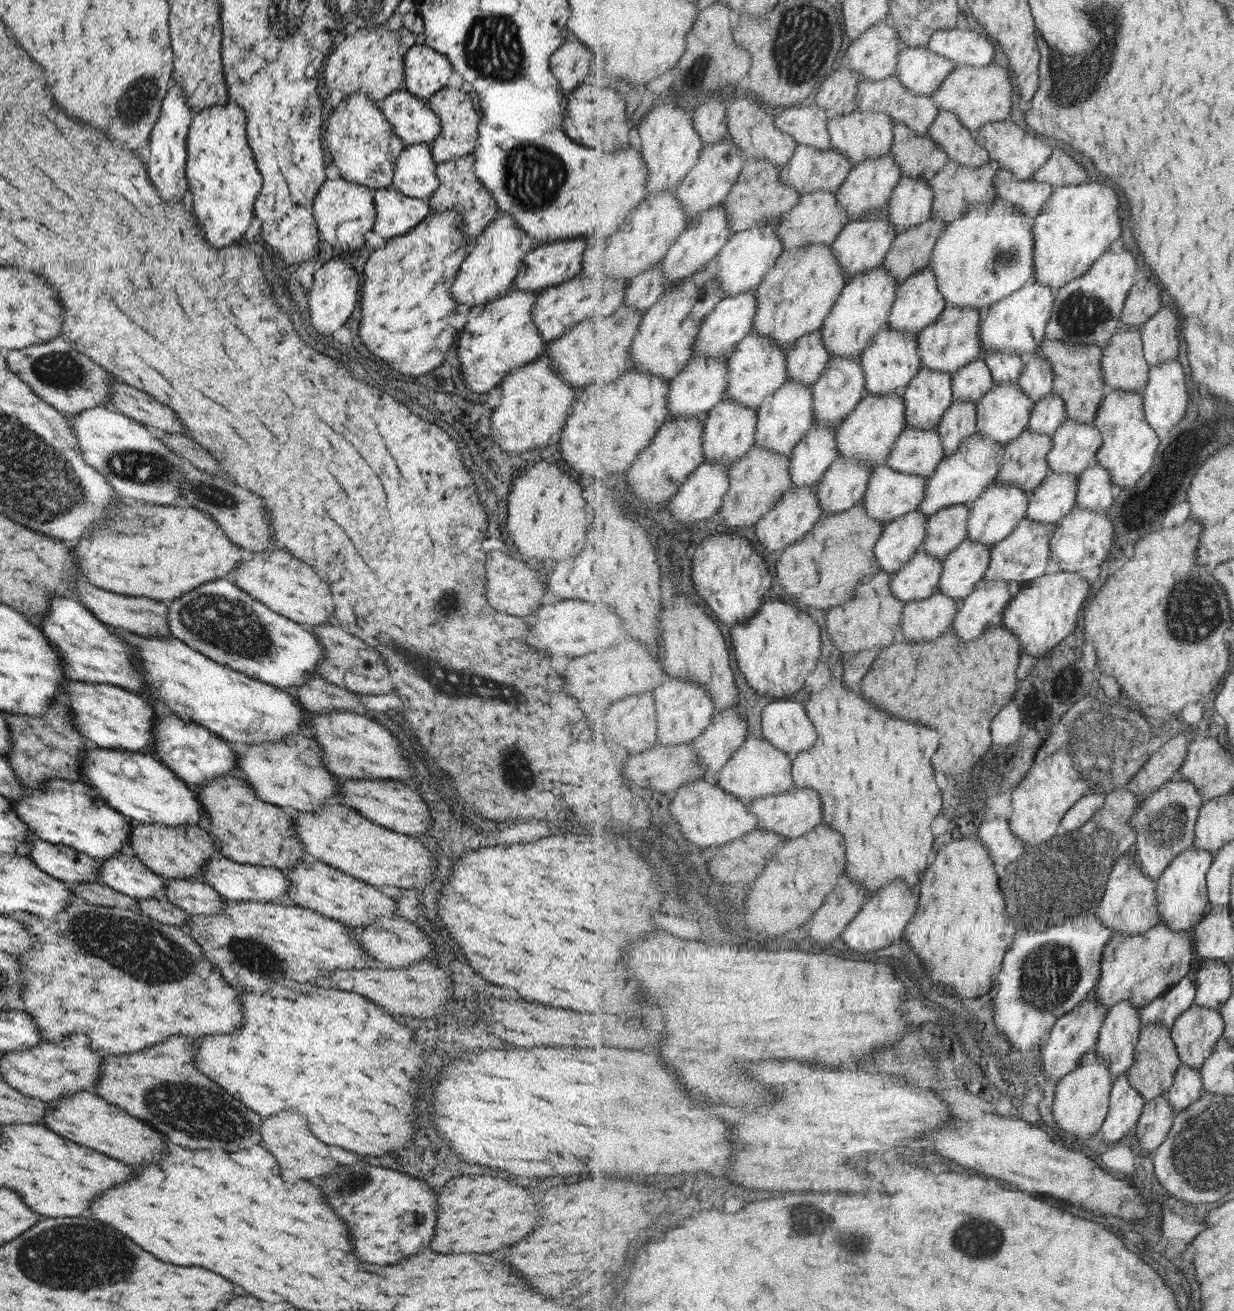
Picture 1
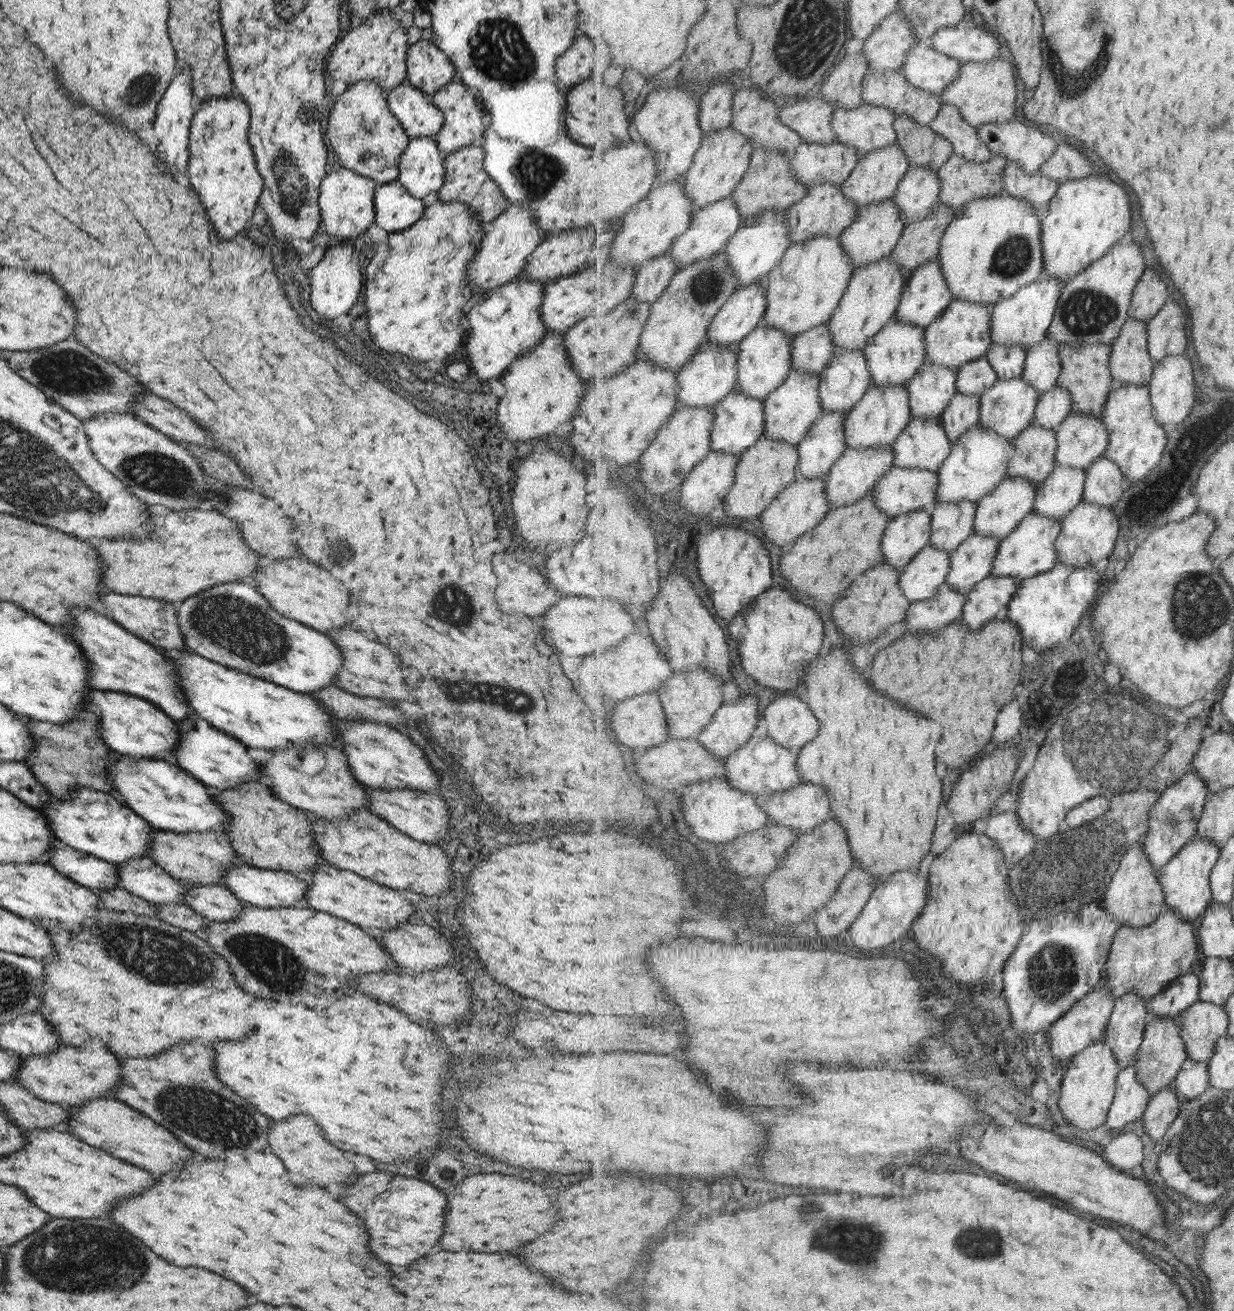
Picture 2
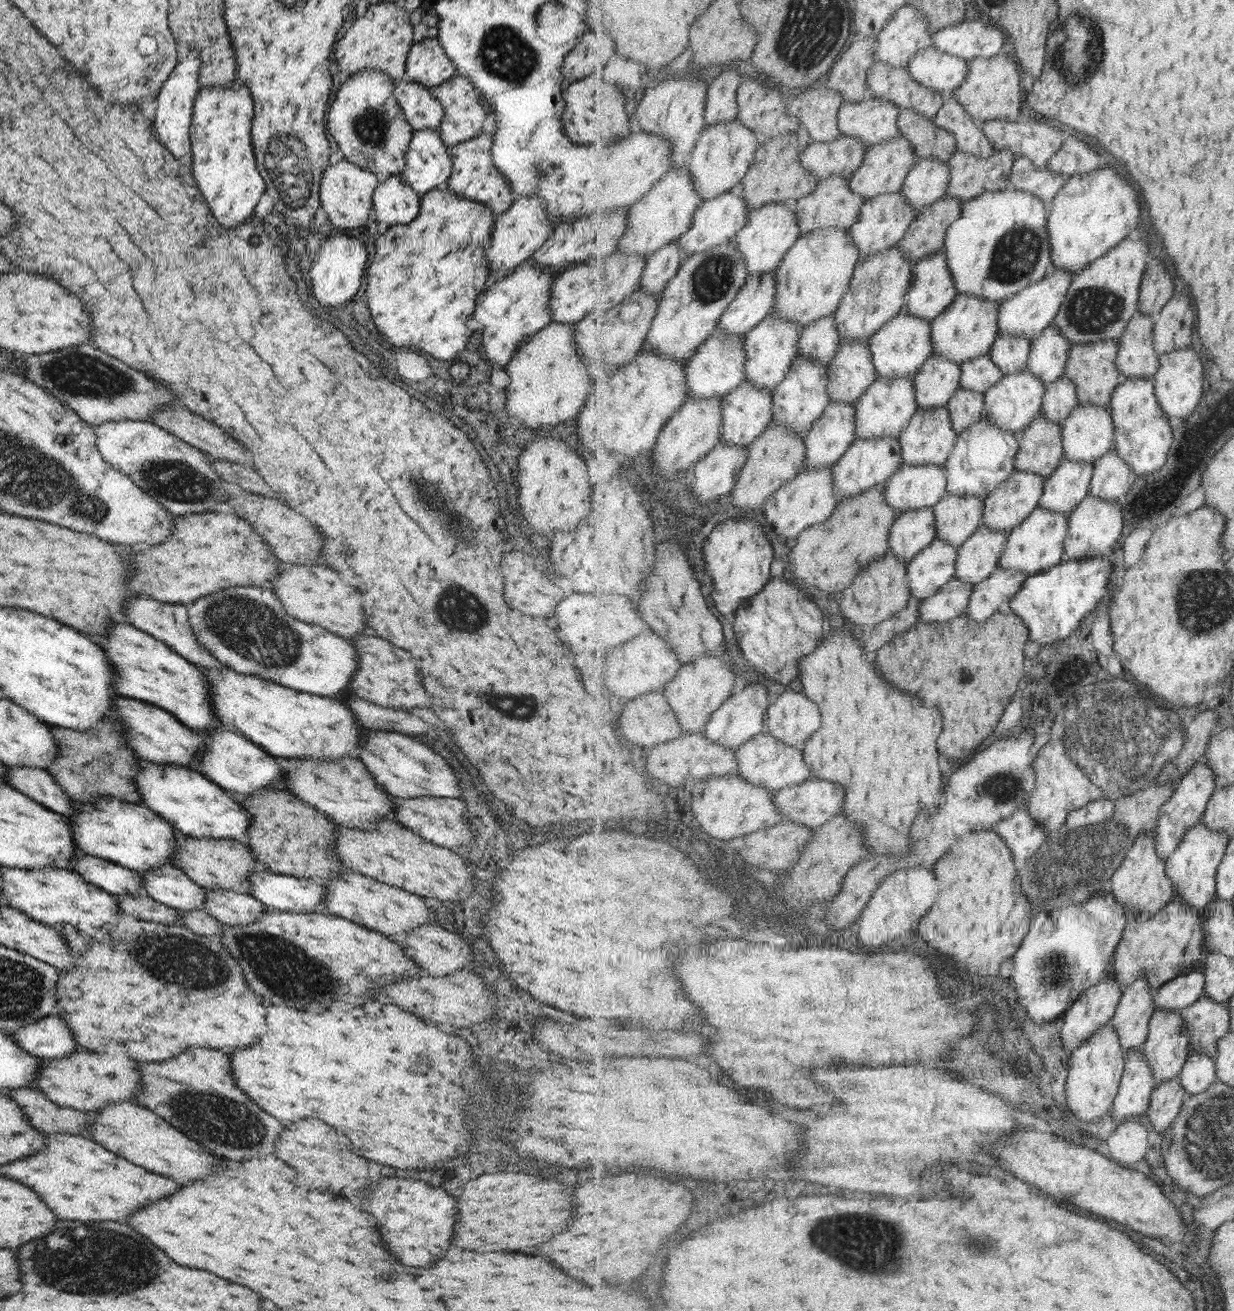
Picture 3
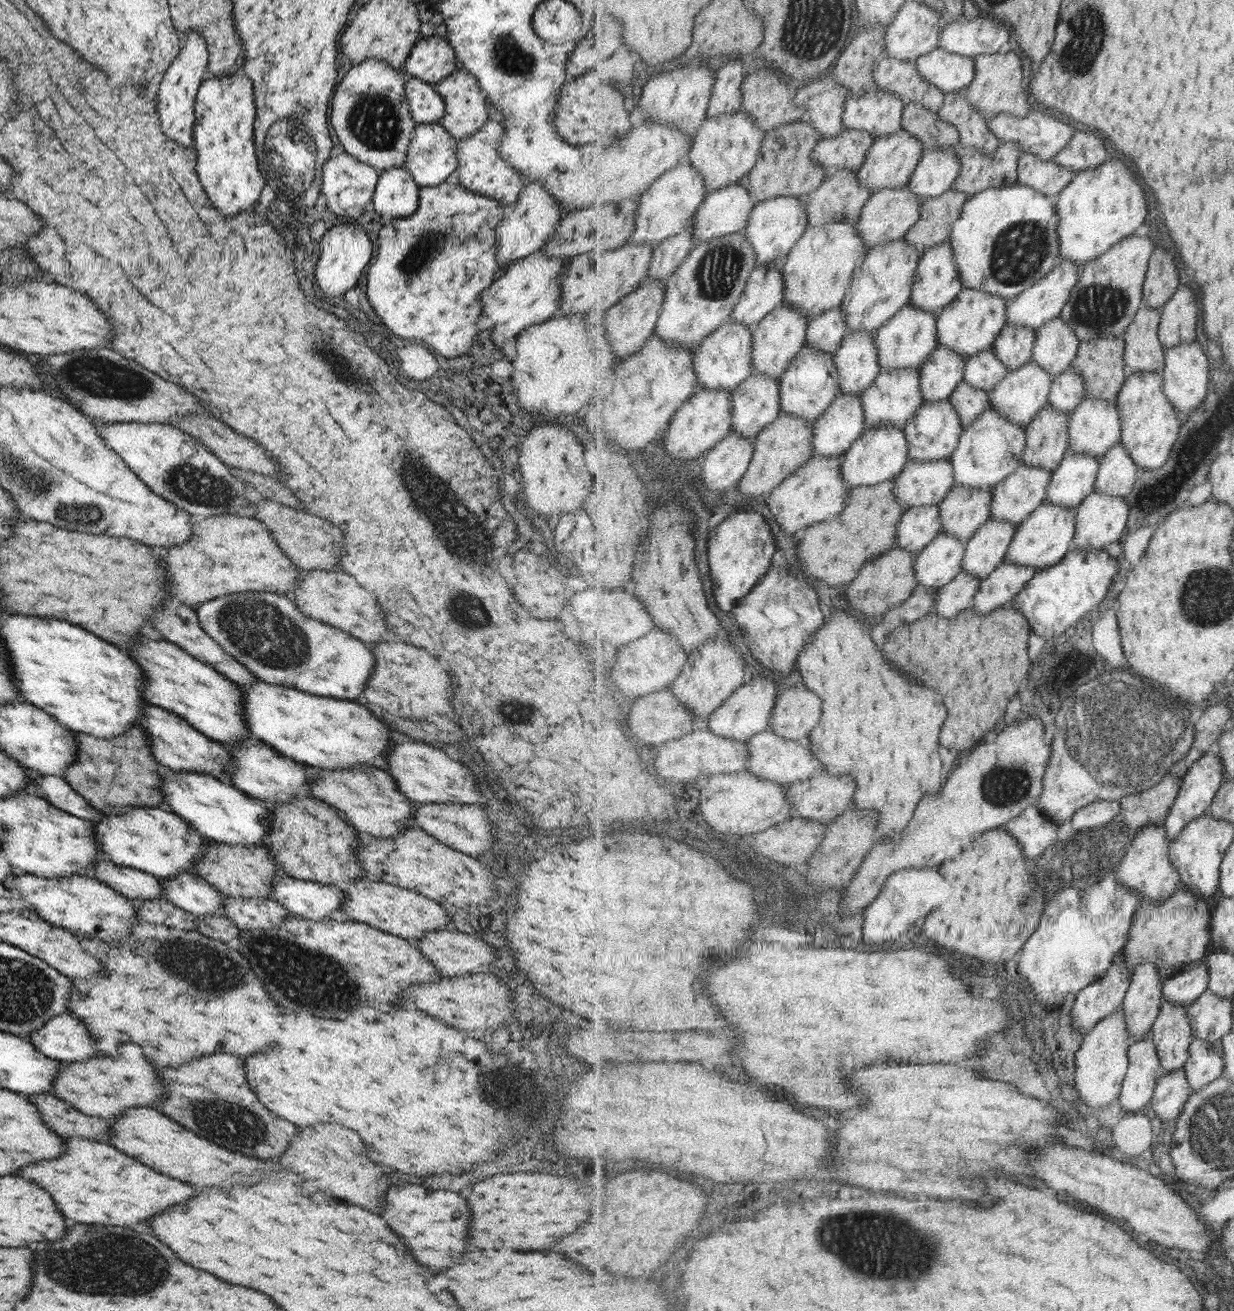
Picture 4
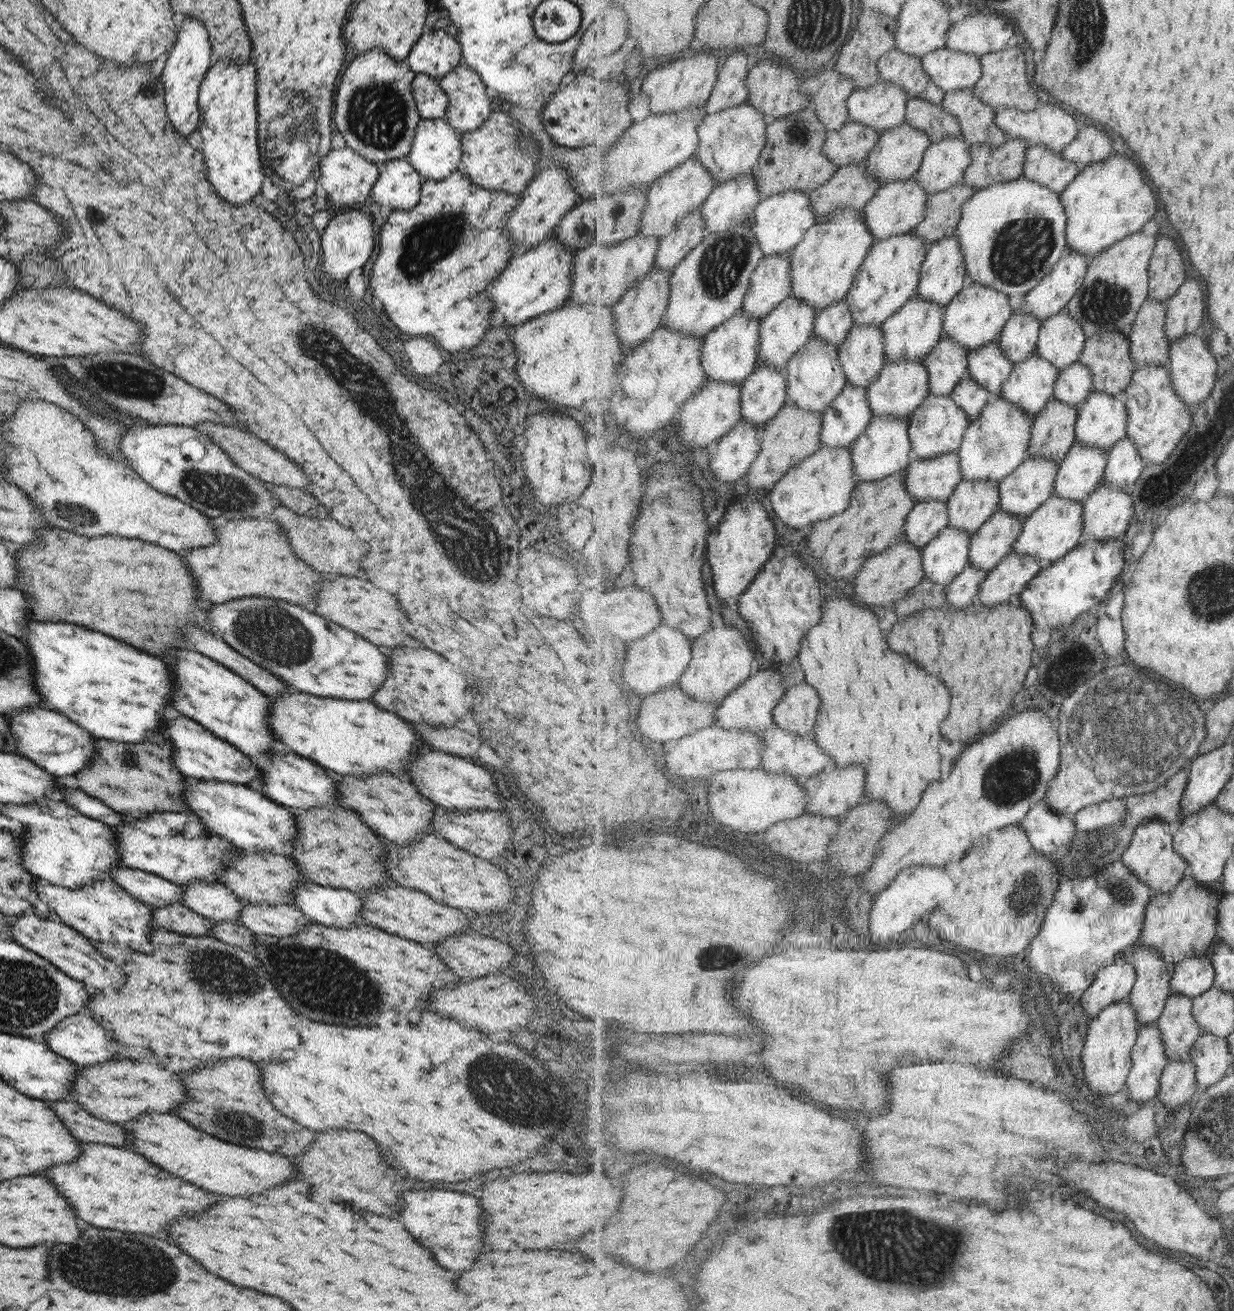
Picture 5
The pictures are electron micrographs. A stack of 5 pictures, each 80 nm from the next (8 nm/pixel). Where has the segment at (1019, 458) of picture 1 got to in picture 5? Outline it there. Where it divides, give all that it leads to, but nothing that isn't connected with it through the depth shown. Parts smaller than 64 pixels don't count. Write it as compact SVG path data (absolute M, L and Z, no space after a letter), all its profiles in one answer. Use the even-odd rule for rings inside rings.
M1055 399L1047 403L1047 407L1034 418L1028 458L1043 456L1061 464L1078 440L1077 419L1078 406Z

